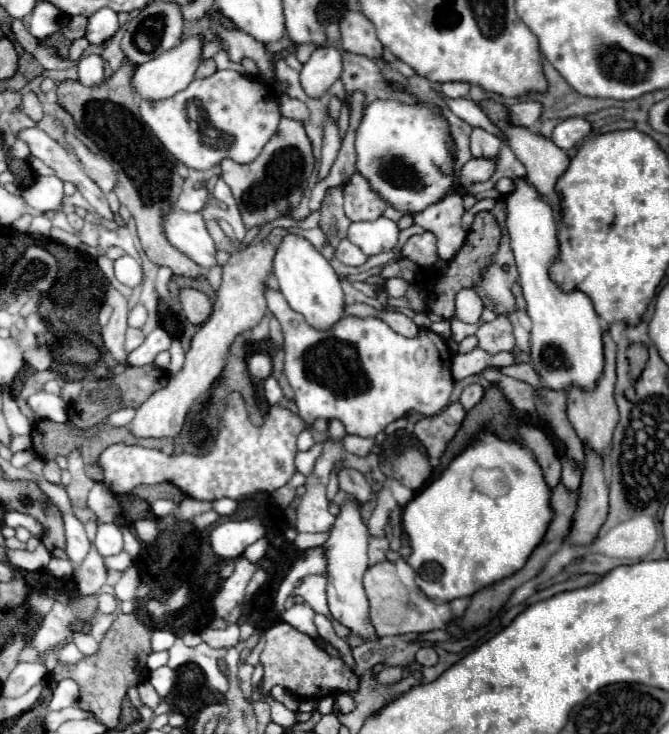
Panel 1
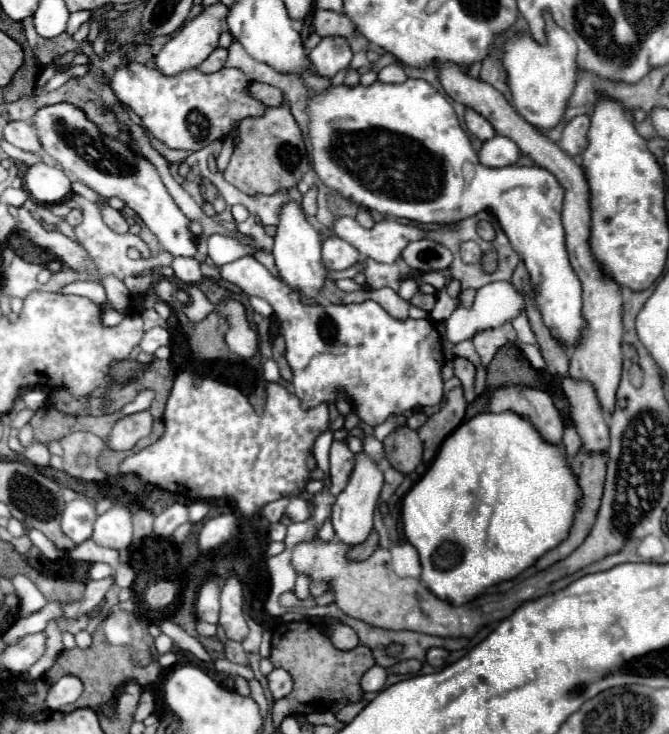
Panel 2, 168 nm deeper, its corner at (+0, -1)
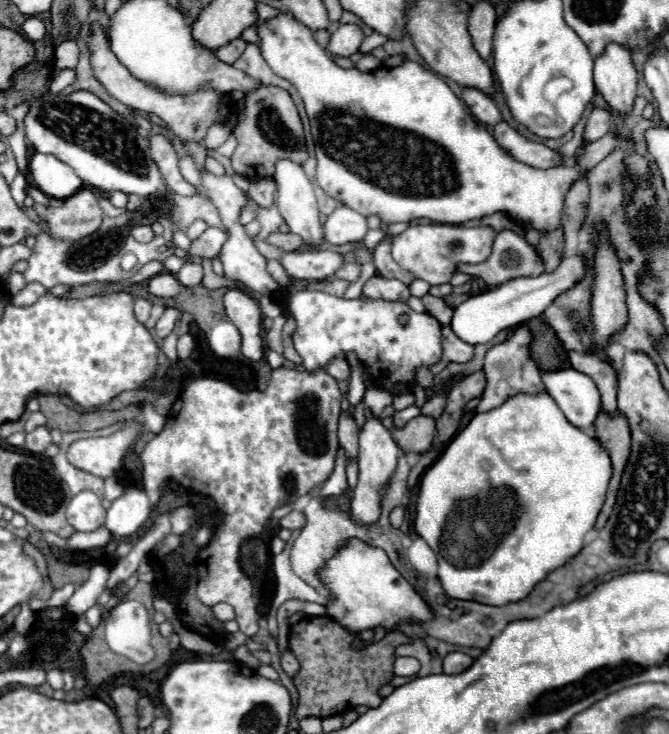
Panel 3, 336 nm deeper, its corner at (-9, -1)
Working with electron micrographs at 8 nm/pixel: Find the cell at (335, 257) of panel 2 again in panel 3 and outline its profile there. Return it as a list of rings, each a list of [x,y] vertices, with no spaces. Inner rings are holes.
[[[320,249],[320,251],[292,251],[286,253],[280,263],[288,271],[292,279],[304,279],[304,281],[322,281],[326,277],[332,277],[344,263],[344,253],[332,251],[332,249]]]

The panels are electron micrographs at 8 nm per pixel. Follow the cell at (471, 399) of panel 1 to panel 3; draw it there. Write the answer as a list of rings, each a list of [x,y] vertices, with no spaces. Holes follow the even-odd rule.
[[[442,327],[442,347],[444,347],[444,361],[454,363],[468,363],[474,357],[474,345],[464,343],[454,335],[450,327]]]

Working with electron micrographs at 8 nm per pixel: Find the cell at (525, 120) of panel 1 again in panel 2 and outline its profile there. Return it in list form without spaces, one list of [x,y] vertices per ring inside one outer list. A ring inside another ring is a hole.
[[[543,11],[545,19],[545,43],[537,43],[529,33],[513,35],[503,43],[503,69],[507,73],[507,85],[513,95],[515,111],[537,129],[553,129],[567,107],[577,83],[577,47],[571,35],[559,27],[549,11]]]

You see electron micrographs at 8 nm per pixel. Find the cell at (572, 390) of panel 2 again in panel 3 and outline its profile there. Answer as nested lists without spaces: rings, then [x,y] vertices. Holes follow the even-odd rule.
[[[568,351],[568,359],[572,369],[588,375],[598,391],[600,391],[600,399],[602,399],[602,413],[616,417],[618,409],[616,409],[616,371],[612,365],[604,363],[598,355],[592,353],[576,353],[576,351]]]

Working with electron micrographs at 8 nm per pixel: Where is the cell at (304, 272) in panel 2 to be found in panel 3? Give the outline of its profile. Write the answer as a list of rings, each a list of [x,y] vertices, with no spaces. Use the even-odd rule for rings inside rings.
[[[278,161],[276,163],[274,181],[278,185],[276,207],[280,209],[280,215],[284,217],[286,225],[290,227],[290,233],[302,237],[304,245],[308,245],[308,249],[322,247],[322,243],[324,243],[324,229],[322,229],[320,219],[318,219],[316,195],[314,195],[314,187],[312,187],[310,179],[304,175],[302,167],[296,165],[296,163],[292,163],[292,161]]]

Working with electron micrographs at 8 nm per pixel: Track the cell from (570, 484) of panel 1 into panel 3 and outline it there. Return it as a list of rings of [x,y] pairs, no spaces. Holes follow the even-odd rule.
[[[574,369],[542,373],[546,393],[556,401],[566,419],[586,431],[600,413],[600,393],[594,381]]]

